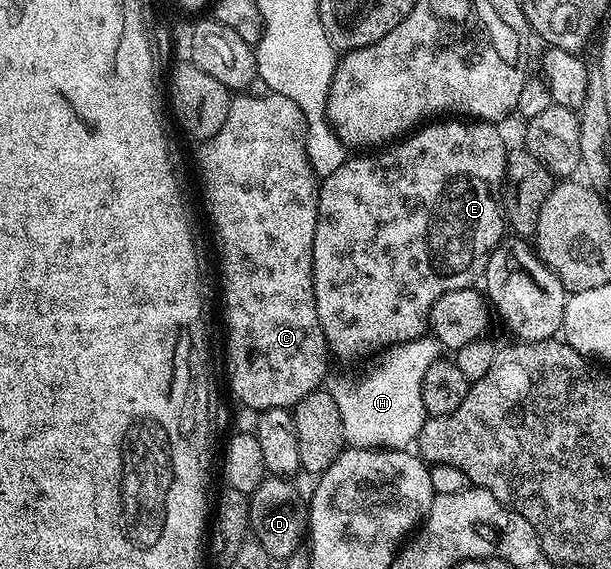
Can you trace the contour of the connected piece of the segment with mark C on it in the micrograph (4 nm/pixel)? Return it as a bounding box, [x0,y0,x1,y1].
[198,93,329,413]

